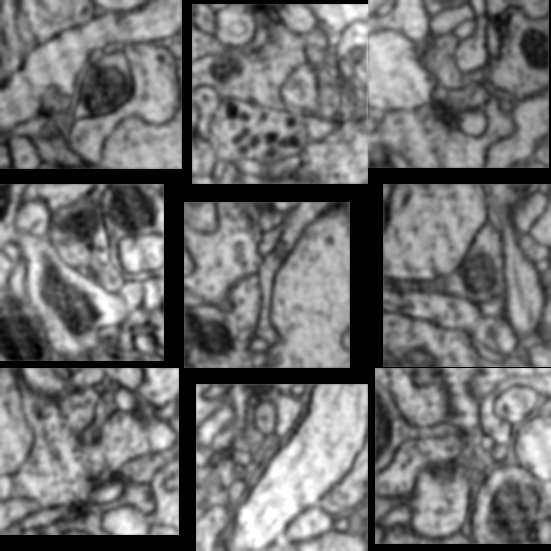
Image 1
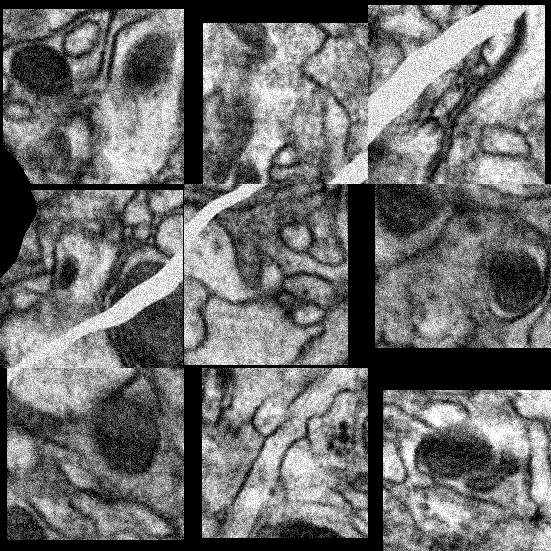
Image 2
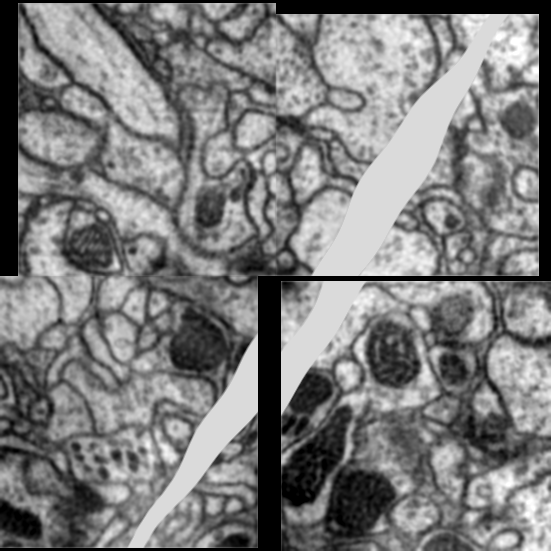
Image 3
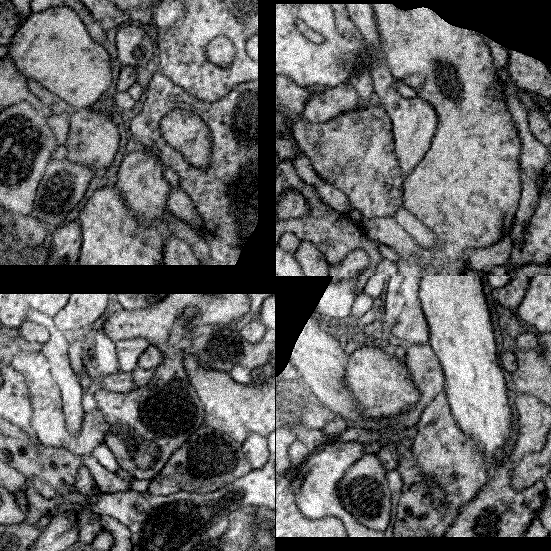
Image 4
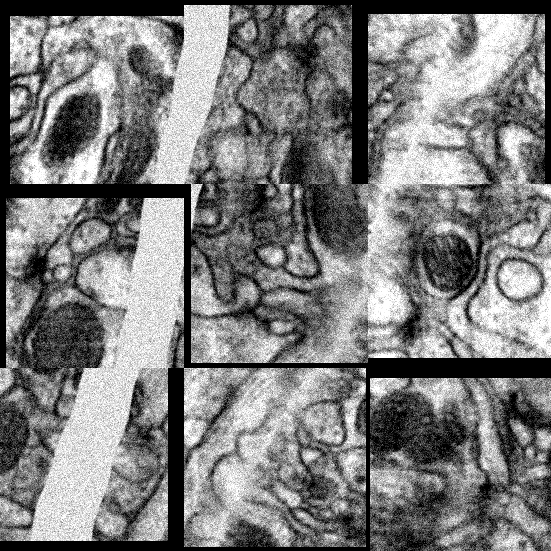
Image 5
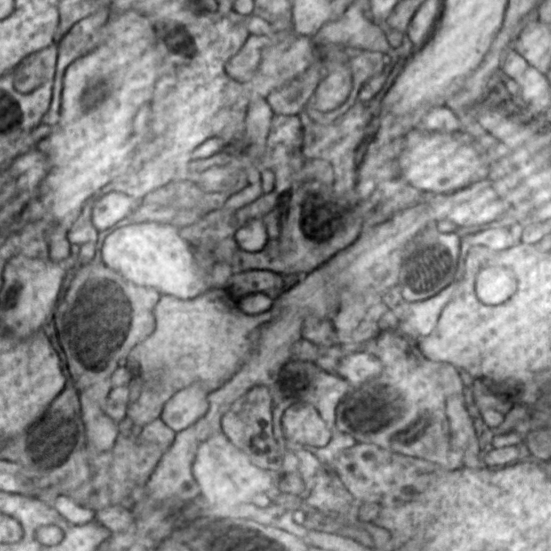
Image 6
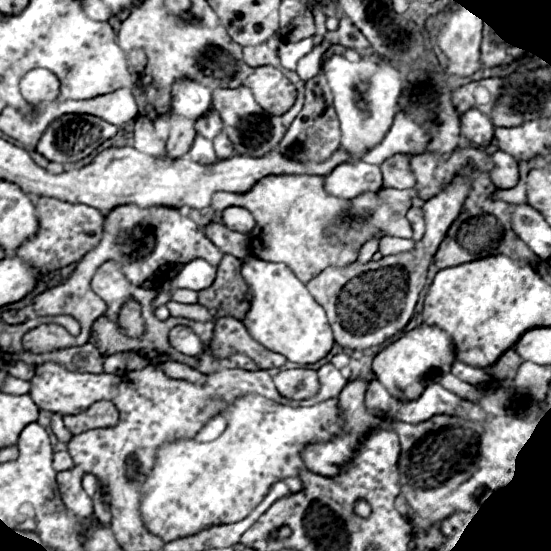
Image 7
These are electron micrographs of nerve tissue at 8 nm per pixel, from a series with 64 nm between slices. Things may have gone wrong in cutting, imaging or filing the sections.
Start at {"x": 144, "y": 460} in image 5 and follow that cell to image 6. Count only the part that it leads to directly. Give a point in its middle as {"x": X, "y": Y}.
{"x": 103, "y": 316}

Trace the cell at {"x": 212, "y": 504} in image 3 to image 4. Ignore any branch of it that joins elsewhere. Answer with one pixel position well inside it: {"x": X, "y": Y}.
{"x": 88, "y": 524}

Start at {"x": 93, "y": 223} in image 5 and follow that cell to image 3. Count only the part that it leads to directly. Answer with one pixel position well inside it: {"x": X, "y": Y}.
{"x": 443, "y": 217}

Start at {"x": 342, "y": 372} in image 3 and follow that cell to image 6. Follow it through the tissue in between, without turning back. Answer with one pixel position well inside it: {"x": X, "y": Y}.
{"x": 184, "y": 408}

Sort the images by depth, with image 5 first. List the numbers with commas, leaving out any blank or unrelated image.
5, 2, 6, 7, 1, 3, 4

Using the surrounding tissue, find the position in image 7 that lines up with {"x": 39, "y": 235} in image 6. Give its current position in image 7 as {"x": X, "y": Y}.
{"x": 365, "y": 406}

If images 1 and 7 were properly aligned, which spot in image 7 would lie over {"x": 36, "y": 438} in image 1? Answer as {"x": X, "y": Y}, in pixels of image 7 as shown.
{"x": 148, "y": 444}

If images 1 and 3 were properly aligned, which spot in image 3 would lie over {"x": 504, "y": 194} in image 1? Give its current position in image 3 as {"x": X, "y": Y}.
{"x": 470, "y": 352}

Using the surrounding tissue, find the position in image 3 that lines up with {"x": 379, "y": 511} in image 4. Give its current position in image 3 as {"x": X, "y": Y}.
{"x": 107, "y": 255}

